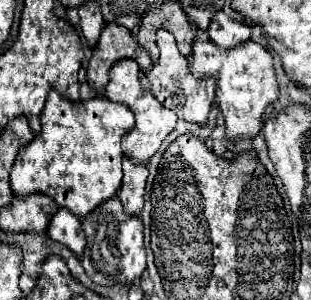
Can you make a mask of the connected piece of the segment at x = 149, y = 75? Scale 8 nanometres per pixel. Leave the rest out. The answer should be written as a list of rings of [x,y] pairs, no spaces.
[[[157,29],[157,45],[161,49],[159,61],[147,73],[143,71],[143,75],[139,77],[141,87],[149,89],[165,107],[173,109],[179,119],[185,119],[185,121],[191,121],[191,123],[205,123],[207,115],[209,115],[209,107],[215,99],[215,81],[213,81],[213,77],[197,79],[197,77],[191,75],[187,57],[181,55],[181,51],[177,49],[173,33],[169,33],[167,29]]]

